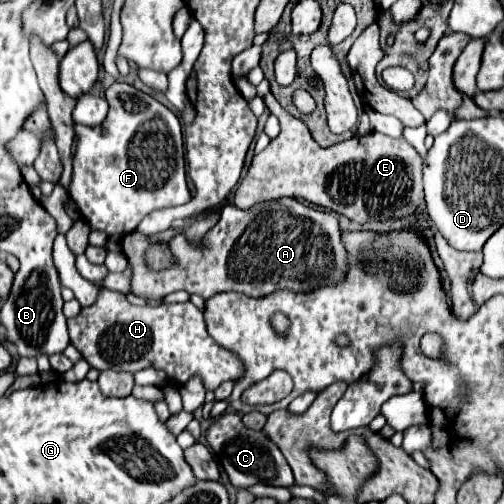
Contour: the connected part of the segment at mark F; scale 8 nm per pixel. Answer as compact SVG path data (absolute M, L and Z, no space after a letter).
M113 82L107 90L109 114L99 126L75 124L75 154L69 196L77 204L81 218L87 224L139 224L153 210L187 204L191 192L185 176L185 152L179 118L157 102L153 96L123 84Z

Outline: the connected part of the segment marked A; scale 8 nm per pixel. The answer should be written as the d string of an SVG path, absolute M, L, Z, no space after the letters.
M295 198L263 202L249 210L227 206L219 222L197 246L185 236L171 240L177 264L169 270L153 272L145 266L143 254L151 246L145 234L131 232L123 240L123 252L133 266L133 292L141 298L161 298L175 290L187 290L209 298L209 292L235 290L247 296L265 296L275 290L313 290L333 286L347 274L347 252L341 244L341 226L333 212L313 210Z

